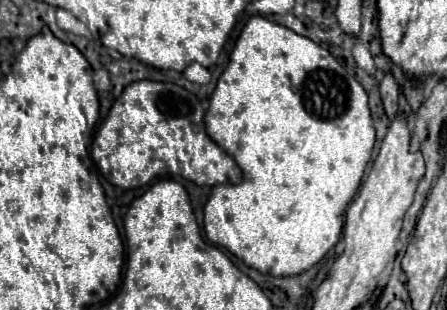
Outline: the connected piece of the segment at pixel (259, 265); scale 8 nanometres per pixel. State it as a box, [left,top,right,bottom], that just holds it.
[204,16,376,278]

